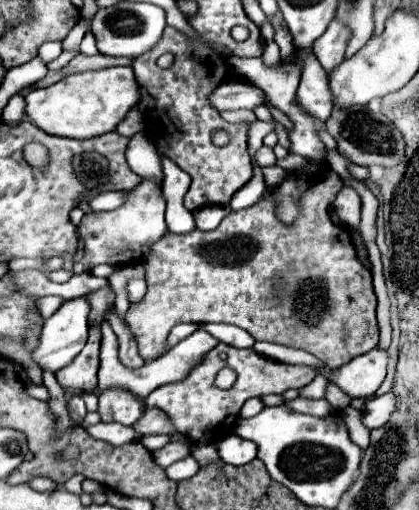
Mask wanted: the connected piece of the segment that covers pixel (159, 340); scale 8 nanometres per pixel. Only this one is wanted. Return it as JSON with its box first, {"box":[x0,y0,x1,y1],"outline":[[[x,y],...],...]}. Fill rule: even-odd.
{"box":[126,171,378,367],"outline":[[[328,171],[302,199],[302,213],[294,225],[284,227],[274,217],[274,201],[270,189],[264,199],[248,209],[232,211],[212,231],[190,231],[184,235],[166,233],[150,247],[150,255],[144,263],[148,293],[138,305],[130,305],[126,323],[138,343],[140,357],[152,361],[166,353],[166,337],[176,323],[230,323],[248,331],[256,341],[278,343],[312,353],[326,367],[342,367],[356,355],[362,355],[378,345],[376,325],[376,295],[372,289],[372,275],[356,259],[350,233],[334,225],[328,215],[328,207],[336,193],[342,189],[342,181],[334,171]],[[282,279],[282,293],[276,295],[274,283]]]}

